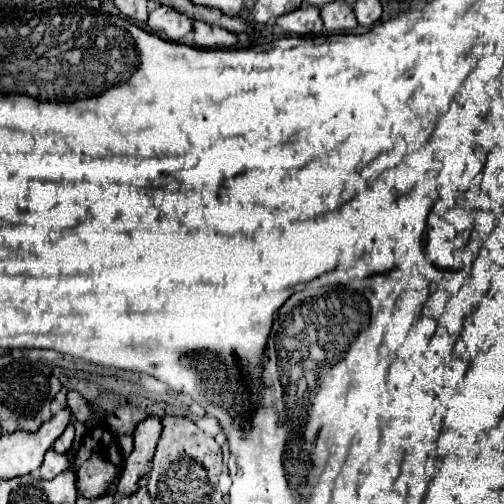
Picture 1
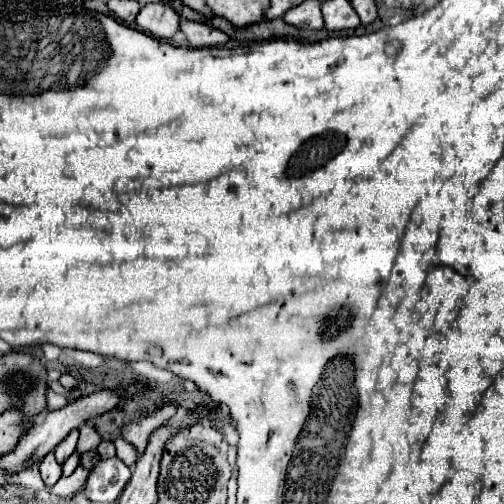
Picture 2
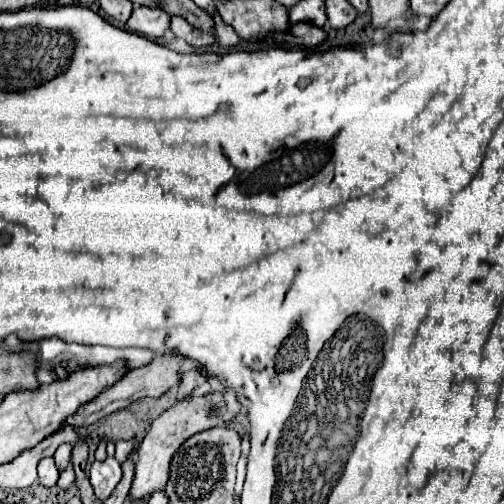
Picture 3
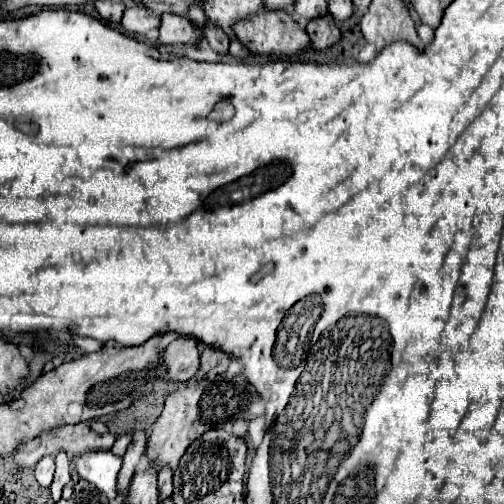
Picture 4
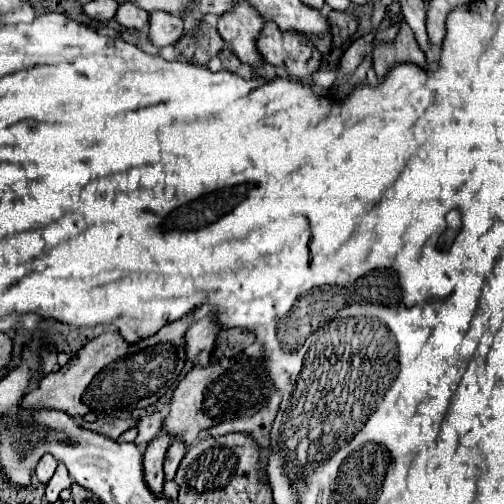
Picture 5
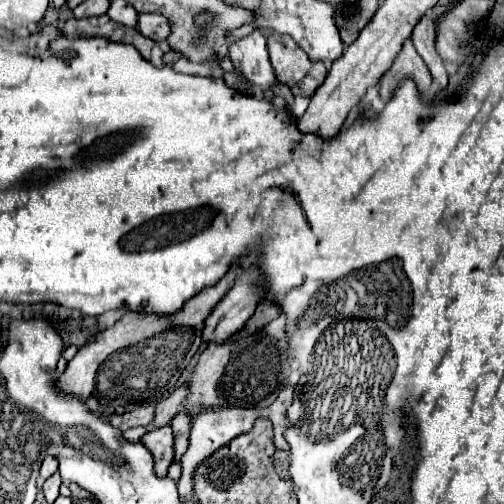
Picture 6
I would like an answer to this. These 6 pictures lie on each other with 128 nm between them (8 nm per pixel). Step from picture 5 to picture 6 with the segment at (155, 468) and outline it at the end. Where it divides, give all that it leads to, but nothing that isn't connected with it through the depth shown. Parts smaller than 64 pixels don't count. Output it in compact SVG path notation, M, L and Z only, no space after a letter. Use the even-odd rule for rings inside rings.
M166 424L162 428L156 428L152 432L146 432L142 436L142 444L154 454L156 460L156 472L160 472L160 476L164 476L172 464L174 458L174 436L172 436L172 428Z

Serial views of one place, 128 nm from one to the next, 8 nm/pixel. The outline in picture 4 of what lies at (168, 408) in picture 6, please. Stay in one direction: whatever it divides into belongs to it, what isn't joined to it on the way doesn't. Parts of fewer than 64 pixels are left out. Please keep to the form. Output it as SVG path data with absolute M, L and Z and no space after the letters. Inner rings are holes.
M136 430L136 432L134 432L134 438L132 438L132 442L130 442L130 446L128 446L126 454L124 454L124 466L122 466L122 470L120 470L120 490L122 490L122 492L128 490L130 478L132 478L132 474L134 474L134 470L140 466L140 460L142 460L142 456L144 456L146 444L148 444L146 440L148 440L146 430L144 430L144 432L142 432L142 430Z

